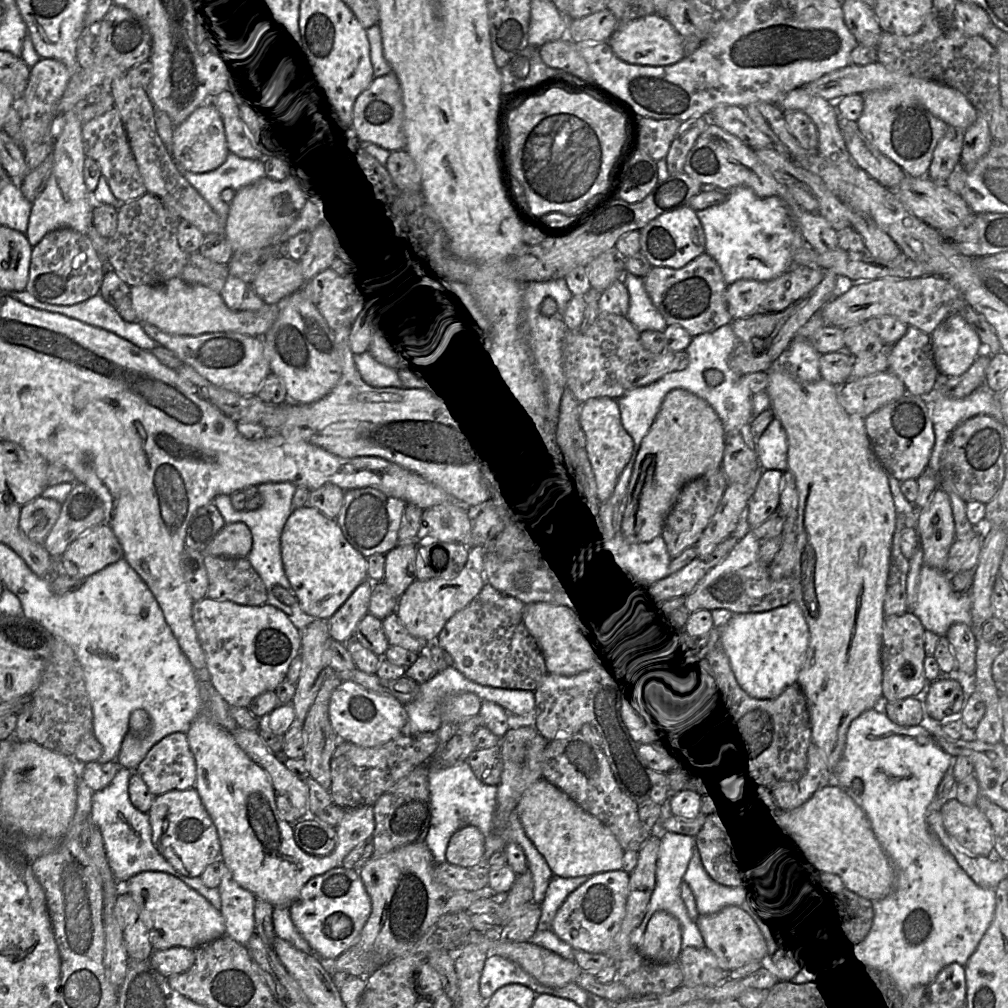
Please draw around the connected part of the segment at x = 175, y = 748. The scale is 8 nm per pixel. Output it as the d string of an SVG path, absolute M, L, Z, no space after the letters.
M175 732L162 738L150 749L134 773L142 778L149 791L155 796L194 787L196 764L186 734Z

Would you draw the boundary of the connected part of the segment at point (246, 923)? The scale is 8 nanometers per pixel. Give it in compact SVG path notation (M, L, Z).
M230 871L225 873L217 889L221 899L219 911L225 920L226 934L246 946L255 933L254 906L257 898L242 888Z

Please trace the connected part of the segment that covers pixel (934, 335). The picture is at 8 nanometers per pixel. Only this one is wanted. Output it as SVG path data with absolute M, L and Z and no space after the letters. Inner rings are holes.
M960 315L948 317L931 334L931 346L939 374L964 374L984 351L975 329Z

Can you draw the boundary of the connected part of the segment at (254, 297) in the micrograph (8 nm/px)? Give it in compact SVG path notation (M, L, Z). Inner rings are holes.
M233 276L228 277L220 296L225 304L235 311L256 311L265 305L250 283Z

